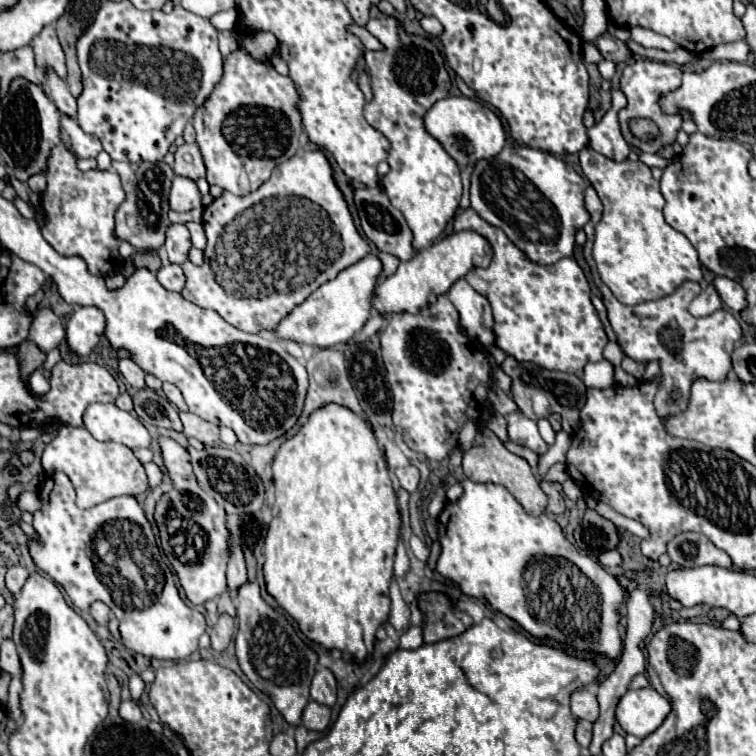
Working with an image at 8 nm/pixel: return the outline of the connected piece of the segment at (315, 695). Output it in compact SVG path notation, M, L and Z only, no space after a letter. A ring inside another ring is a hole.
M318 667L316 675L312 679L310 699L316 703L322 703L322 705L328 705L328 707L332 707L336 703L336 679L328 669Z

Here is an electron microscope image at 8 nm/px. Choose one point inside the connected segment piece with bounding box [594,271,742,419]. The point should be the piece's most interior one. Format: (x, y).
(687, 347)

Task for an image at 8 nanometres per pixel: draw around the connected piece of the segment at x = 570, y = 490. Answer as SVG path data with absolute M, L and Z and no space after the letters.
M572 478L567 479L562 484L562 489L564 494L573 501L577 501L582 496L582 490L574 483Z

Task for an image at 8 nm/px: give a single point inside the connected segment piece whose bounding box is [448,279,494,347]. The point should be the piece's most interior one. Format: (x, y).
(475, 318)

